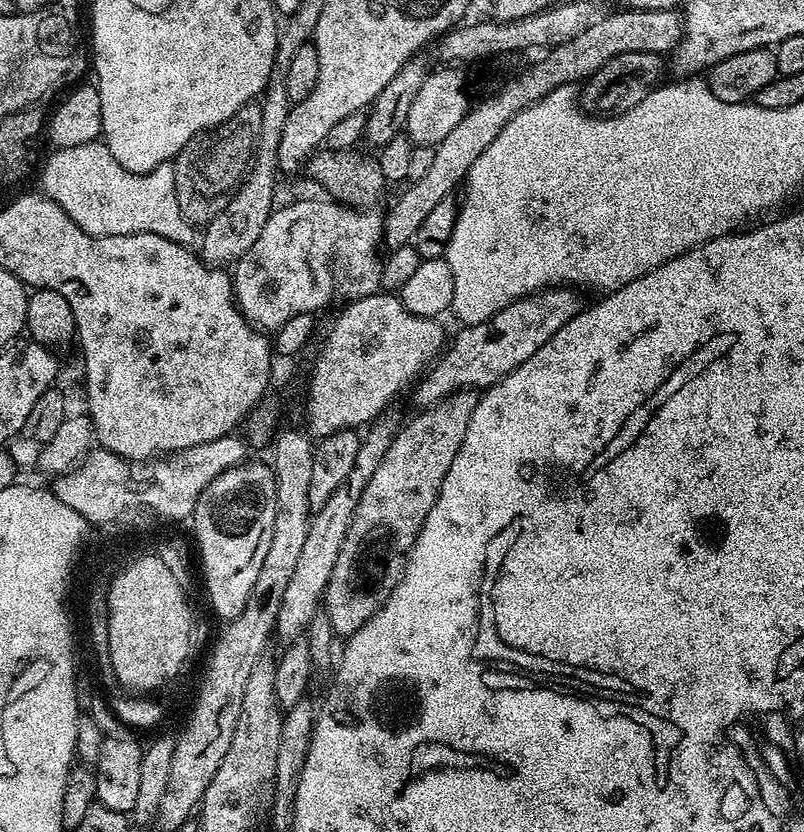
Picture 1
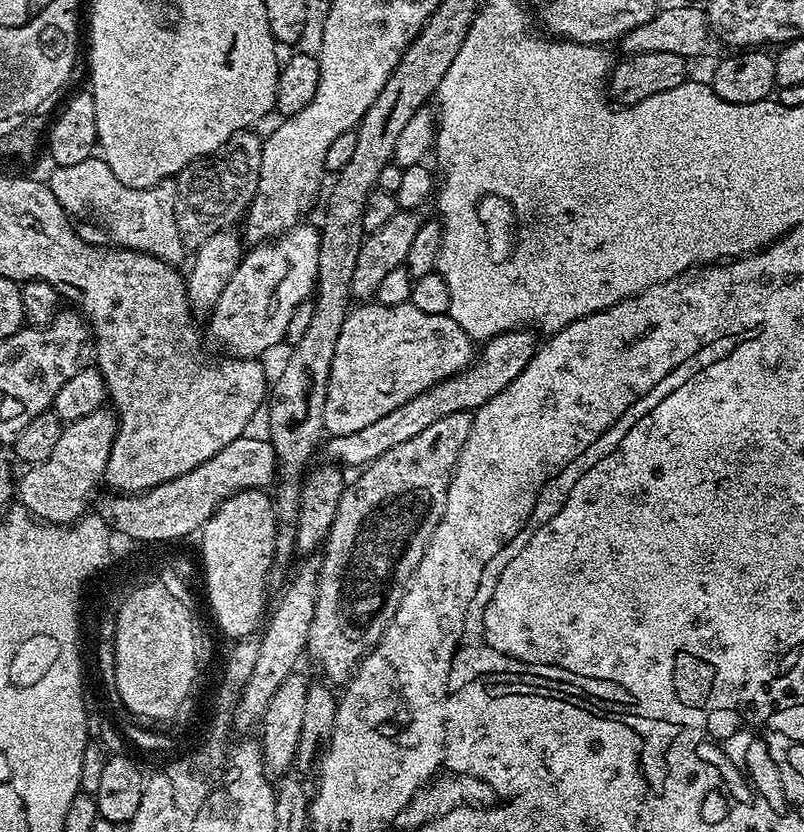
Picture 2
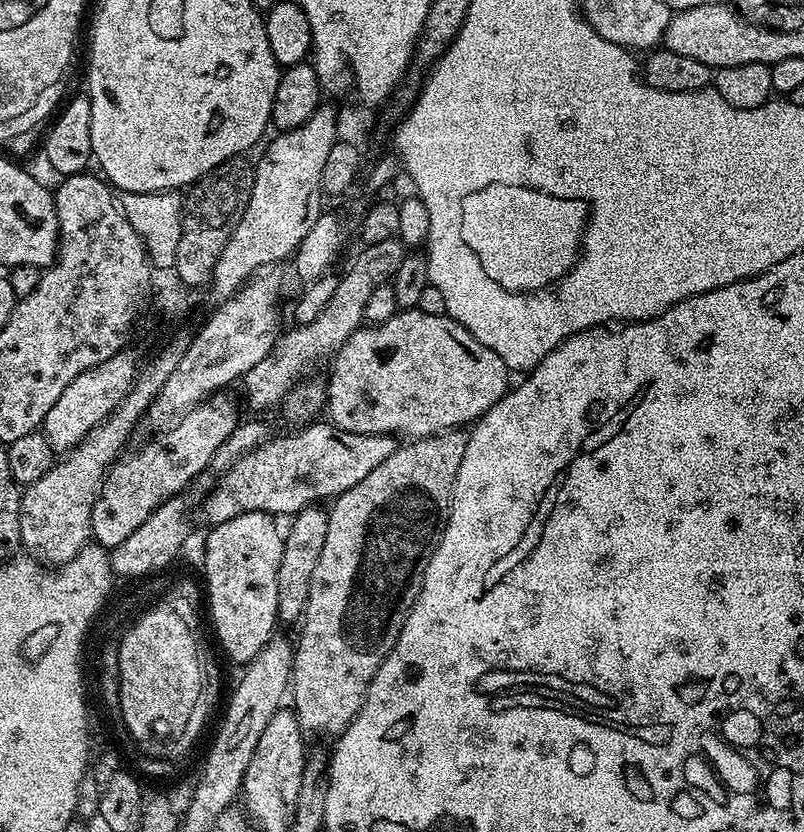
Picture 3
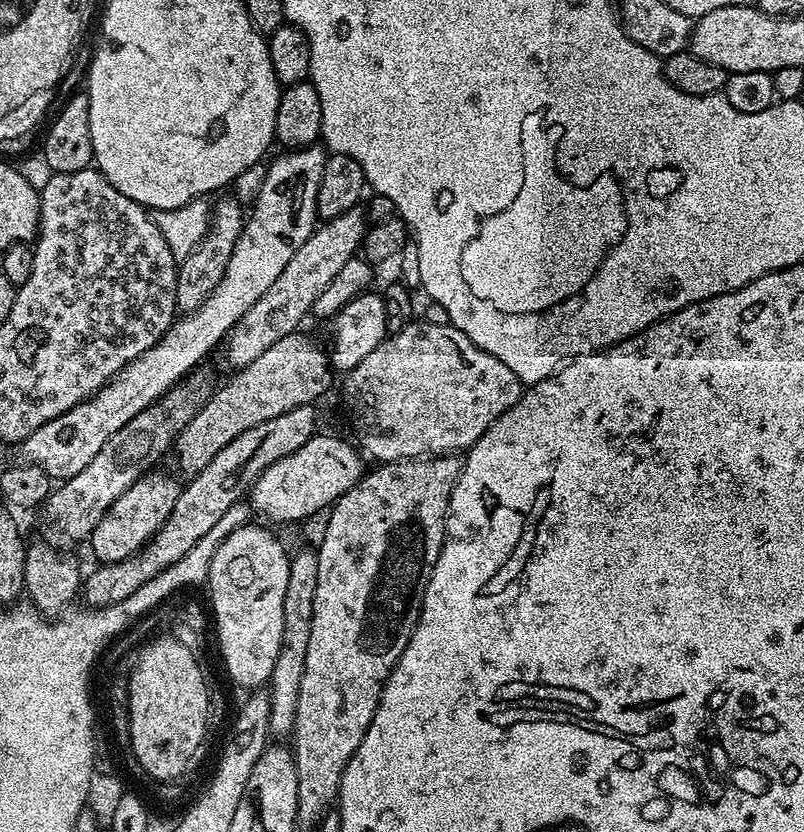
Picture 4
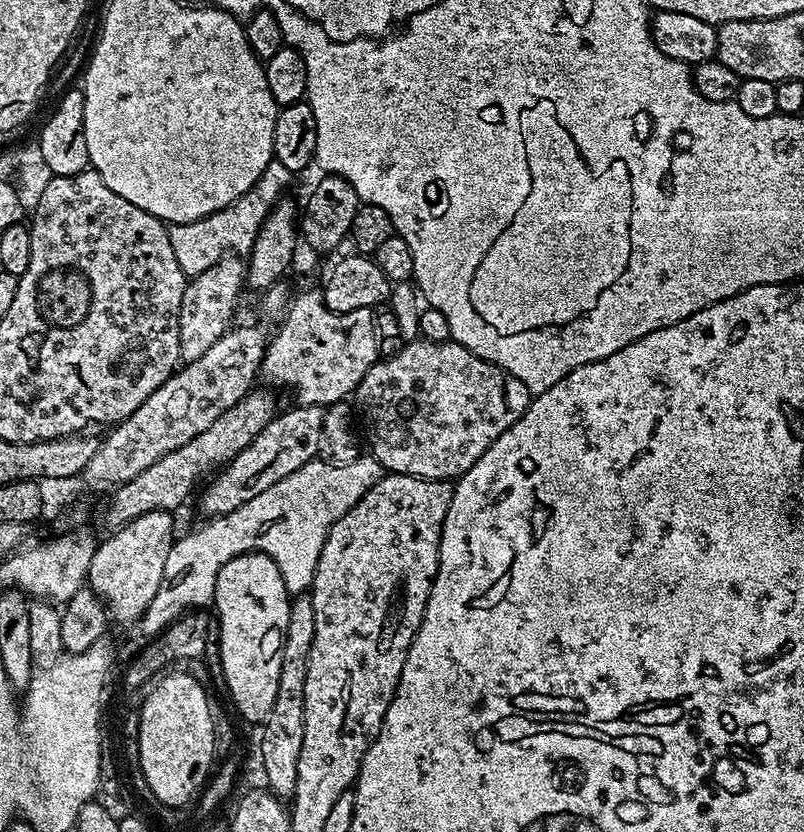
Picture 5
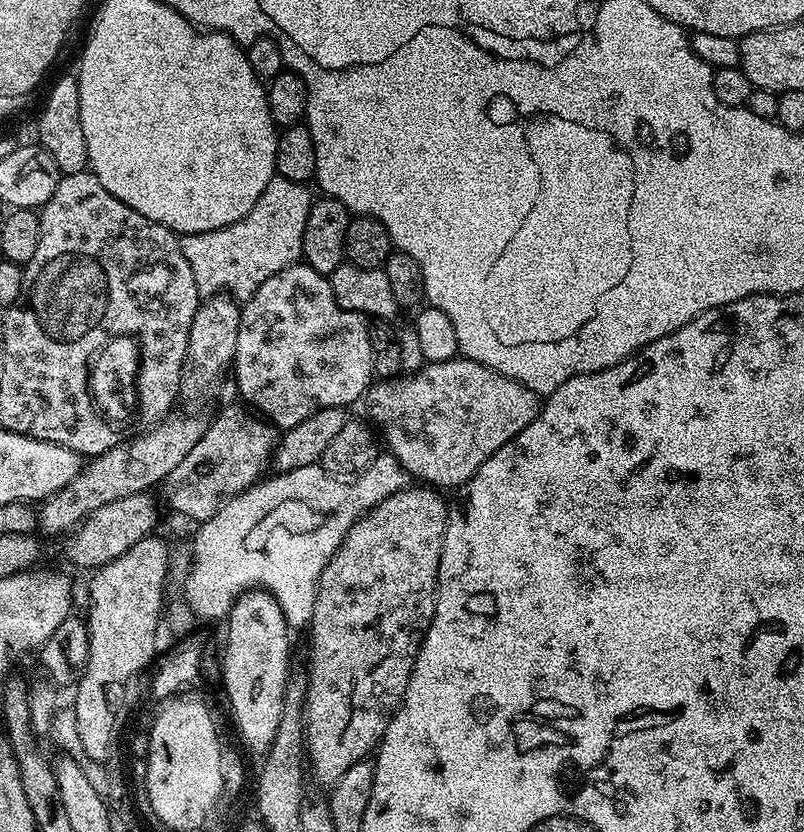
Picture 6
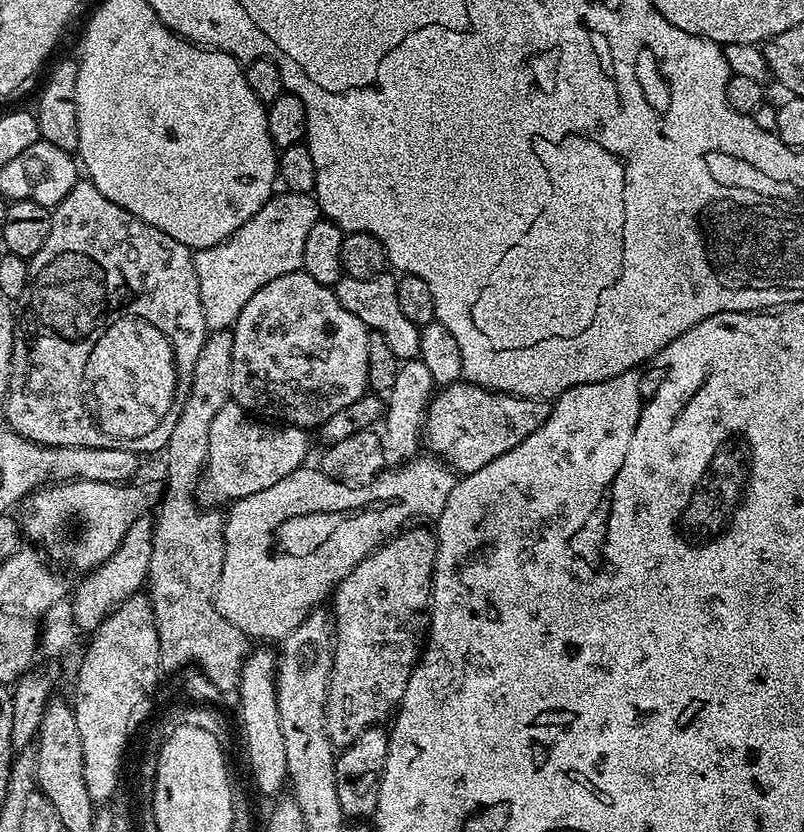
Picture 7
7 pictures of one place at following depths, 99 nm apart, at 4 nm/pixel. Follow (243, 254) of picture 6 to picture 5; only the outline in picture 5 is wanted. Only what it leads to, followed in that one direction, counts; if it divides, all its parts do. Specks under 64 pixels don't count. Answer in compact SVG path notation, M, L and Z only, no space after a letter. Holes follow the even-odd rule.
M273 159L266 166L262 178L258 178L258 182L254 182L254 186L250 186L250 190L246 190L246 194L242 194L240 200L235 200L230 206L206 218L198 218L198 222L168 225L170 246L174 246L174 258L178 258L178 266L184 271L185 277L191 278L210 270L210 266L214 266L223 256L231 252L236 254L251 252L262 222L277 200L285 195L284 187L291 180L294 180L294 173L286 170L282 162Z

